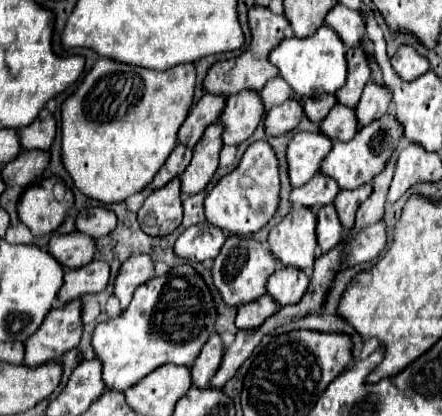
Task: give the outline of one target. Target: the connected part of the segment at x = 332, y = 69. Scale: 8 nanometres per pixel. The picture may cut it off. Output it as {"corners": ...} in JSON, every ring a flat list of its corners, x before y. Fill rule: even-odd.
{"corners":[[321,26,313,36,307,38,285,38,271,54,269,62,279,68,283,80,291,86,297,98,311,98,319,94,335,94,347,80,347,60,345,60,345,46,341,38,329,28]]}

